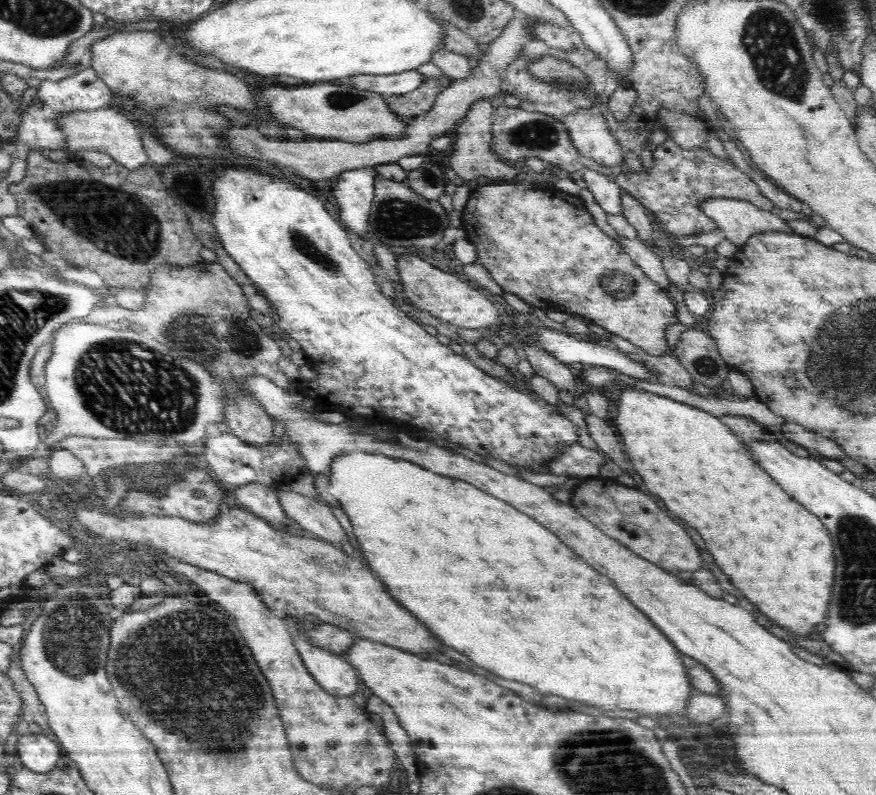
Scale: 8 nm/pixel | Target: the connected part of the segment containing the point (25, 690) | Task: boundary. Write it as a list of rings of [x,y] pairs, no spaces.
[[[16,654],[11,656],[11,664],[8,670],[9,678],[13,681],[14,689],[20,693],[22,697],[22,719],[28,722],[29,725],[39,728],[39,732],[49,738],[54,744],[60,746],[59,738],[53,733],[49,727],[48,718],[45,712],[45,707],[39,700],[36,689],[26,679],[24,671],[20,669],[20,664],[17,662]]]

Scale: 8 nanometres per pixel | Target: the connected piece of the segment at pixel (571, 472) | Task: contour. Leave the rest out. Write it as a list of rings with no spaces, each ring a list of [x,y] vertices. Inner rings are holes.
[[[576,444],[576,446],[568,446],[568,454],[564,454],[564,458],[555,459],[556,462],[548,461],[548,466],[544,466],[548,472],[558,476],[580,477],[584,480],[598,476],[605,458],[600,452]]]

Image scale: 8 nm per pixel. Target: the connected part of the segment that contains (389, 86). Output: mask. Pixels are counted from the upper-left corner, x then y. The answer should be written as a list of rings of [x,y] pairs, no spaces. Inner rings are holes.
[[[405,70],[398,74],[361,74],[348,77],[352,87],[358,90],[375,91],[376,94],[406,94],[419,88],[425,81],[418,70]]]

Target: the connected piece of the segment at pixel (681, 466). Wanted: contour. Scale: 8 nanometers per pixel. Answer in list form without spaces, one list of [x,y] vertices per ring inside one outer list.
[[[622,390],[617,402],[616,428],[622,436],[632,468],[646,482],[647,490],[664,500],[668,513],[686,520],[700,532],[716,564],[732,580],[732,584],[754,602],[762,614],[790,632],[806,636],[814,624],[824,622],[832,582],[834,554],[832,542],[822,522],[810,514],[756,464],[739,435],[718,417],[671,398],[642,390]]]

